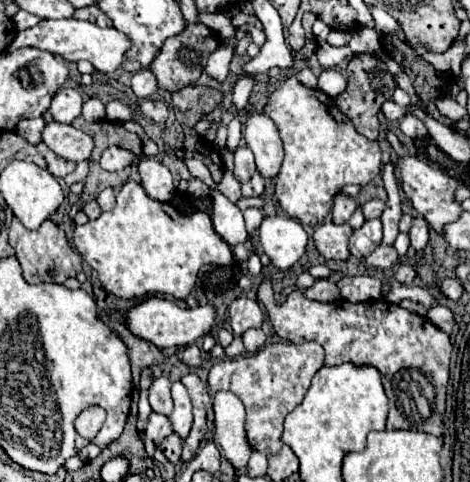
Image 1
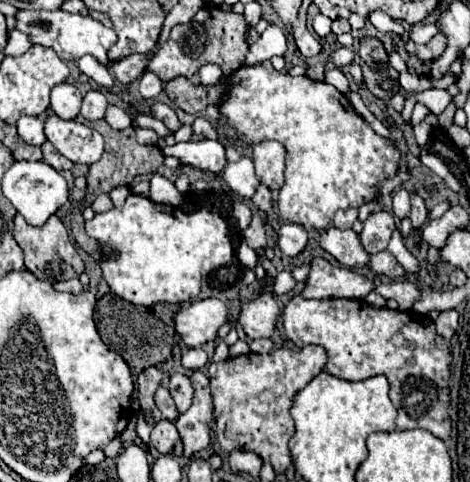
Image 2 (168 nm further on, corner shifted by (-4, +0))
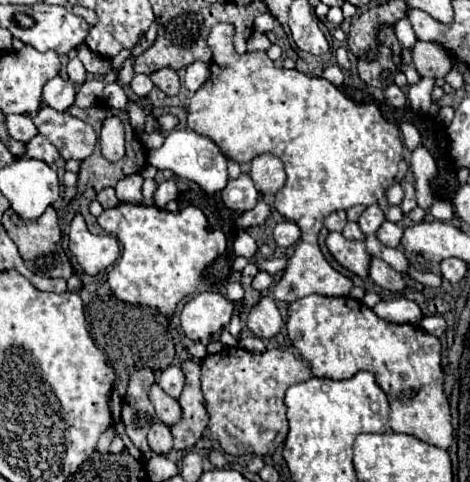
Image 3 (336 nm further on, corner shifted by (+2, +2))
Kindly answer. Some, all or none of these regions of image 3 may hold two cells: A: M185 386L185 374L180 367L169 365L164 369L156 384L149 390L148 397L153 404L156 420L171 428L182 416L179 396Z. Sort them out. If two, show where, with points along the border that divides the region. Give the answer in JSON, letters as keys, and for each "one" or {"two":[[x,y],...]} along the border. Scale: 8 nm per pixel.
{"A":{"two":[[156,384],[166,392],[176,399]]}}

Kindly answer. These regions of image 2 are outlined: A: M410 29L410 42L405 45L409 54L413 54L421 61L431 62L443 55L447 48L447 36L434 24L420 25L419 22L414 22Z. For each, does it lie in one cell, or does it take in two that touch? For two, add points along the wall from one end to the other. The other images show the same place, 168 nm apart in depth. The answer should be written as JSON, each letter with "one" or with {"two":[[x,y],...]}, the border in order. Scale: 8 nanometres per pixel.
{"A":{"two":[[438,30],[424,43],[410,42]]}}

